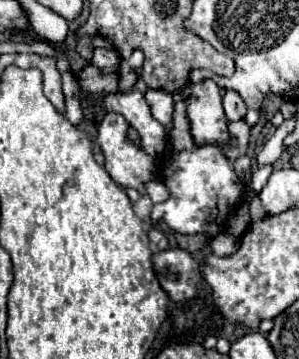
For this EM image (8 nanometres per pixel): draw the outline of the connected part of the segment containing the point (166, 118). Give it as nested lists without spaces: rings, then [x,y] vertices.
[[[148,89],[146,101],[152,109],[154,119],[158,119],[166,129],[170,129],[172,127],[172,105],[174,105],[172,95],[166,91],[160,91],[160,89]]]

